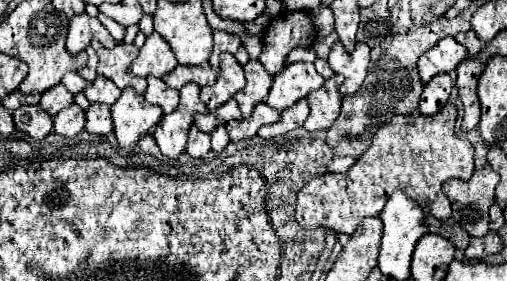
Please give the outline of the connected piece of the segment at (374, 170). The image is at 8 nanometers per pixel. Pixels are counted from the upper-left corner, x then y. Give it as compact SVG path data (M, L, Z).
M446 105L440 113L424 117L420 113L408 117L394 117L384 125L370 149L350 167L342 177L324 175L314 177L296 193L296 221L304 229L330 229L352 235L360 221L378 217L392 191L400 189L410 199L416 199L426 215L436 219L450 219L450 201L442 193L446 179L468 179L474 173L474 147L468 139L458 139L454 133L456 107Z

